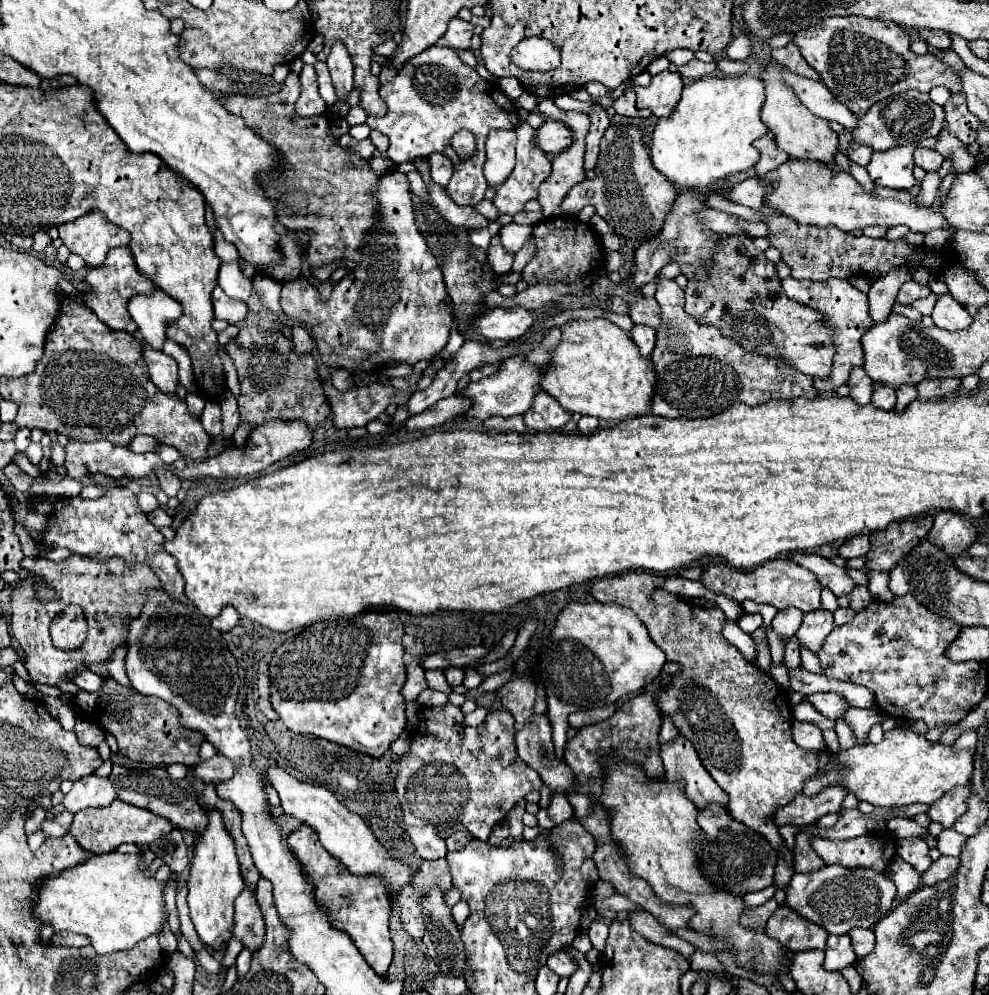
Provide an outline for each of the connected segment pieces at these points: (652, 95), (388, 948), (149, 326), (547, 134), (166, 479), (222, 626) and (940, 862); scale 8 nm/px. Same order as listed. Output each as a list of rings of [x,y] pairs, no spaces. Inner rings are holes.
[[[661,71],[651,79],[649,87],[635,87],[637,107],[649,107],[657,117],[669,117],[681,99],[683,79],[679,73]]]
[[[307,825],[295,829],[287,837],[287,845],[293,851],[295,859],[301,863],[303,873],[313,881],[315,901],[321,907],[321,911],[329,917],[329,923],[335,929],[345,931],[359,947],[359,953],[369,963],[369,967],[373,967],[377,975],[385,977],[393,959],[393,941],[389,931],[391,903],[387,897],[387,889],[373,875],[367,877],[351,875],[345,869],[345,865],[341,865],[329,851],[325,851],[325,847],[317,839],[317,833]]]
[[[155,291],[151,295],[131,297],[129,313],[139,325],[143,341],[149,347],[161,351],[165,343],[165,327],[181,317],[181,305],[165,291]]]
[[[547,121],[543,127],[537,129],[535,139],[547,155],[557,155],[573,145],[573,131],[557,121]]]
[[[157,469],[157,479],[161,483],[161,489],[167,493],[167,497],[177,497],[179,489],[181,489],[181,481],[169,471],[169,469]]]
[[[225,607],[225,609],[221,611],[221,615],[217,615],[211,623],[213,623],[213,627],[219,629],[219,631],[231,631],[231,629],[239,623],[239,615],[237,615],[237,611],[235,611],[233,607]]]
[[[941,855],[937,861],[933,861],[933,865],[921,875],[921,885],[927,887],[927,885],[937,885],[939,881],[943,879],[949,879],[951,875],[957,873],[957,867],[959,867],[959,857],[947,857],[947,855]]]

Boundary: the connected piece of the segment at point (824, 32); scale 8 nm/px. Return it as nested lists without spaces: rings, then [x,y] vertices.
[[[829,17],[817,27],[799,31],[793,41],[833,97],[845,103],[857,117],[861,117],[873,103],[907,89],[929,93],[933,87],[943,85],[951,93],[961,91],[959,75],[949,71],[949,67],[939,63],[931,53],[913,53],[909,37],[895,23],[863,17]]]

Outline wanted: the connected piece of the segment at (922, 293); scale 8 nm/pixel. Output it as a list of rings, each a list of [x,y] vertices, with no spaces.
[[[907,281],[907,283],[901,285],[899,295],[897,295],[897,301],[901,305],[911,305],[913,301],[927,297],[929,293],[931,293],[931,289],[927,285],[919,285],[917,281]]]

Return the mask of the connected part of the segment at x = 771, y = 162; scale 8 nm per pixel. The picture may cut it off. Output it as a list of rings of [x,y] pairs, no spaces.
[[[769,131],[767,135],[763,135],[761,139],[757,139],[755,147],[761,151],[761,159],[759,159],[759,163],[755,165],[757,175],[769,173],[769,171],[777,169],[781,163],[785,163],[785,161],[789,159],[783,151],[779,151],[779,147],[777,147],[777,143],[775,143],[771,131]]]

